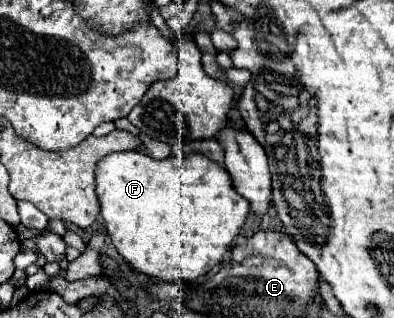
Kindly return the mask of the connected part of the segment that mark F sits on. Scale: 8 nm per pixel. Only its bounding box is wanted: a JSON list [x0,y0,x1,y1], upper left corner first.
[95,151,249,285]

